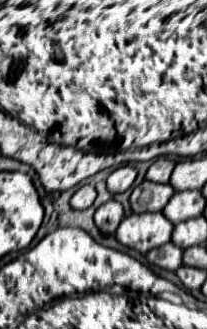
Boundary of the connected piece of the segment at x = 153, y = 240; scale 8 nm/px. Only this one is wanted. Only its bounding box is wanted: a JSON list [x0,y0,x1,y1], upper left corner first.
[115,212,173,254]

